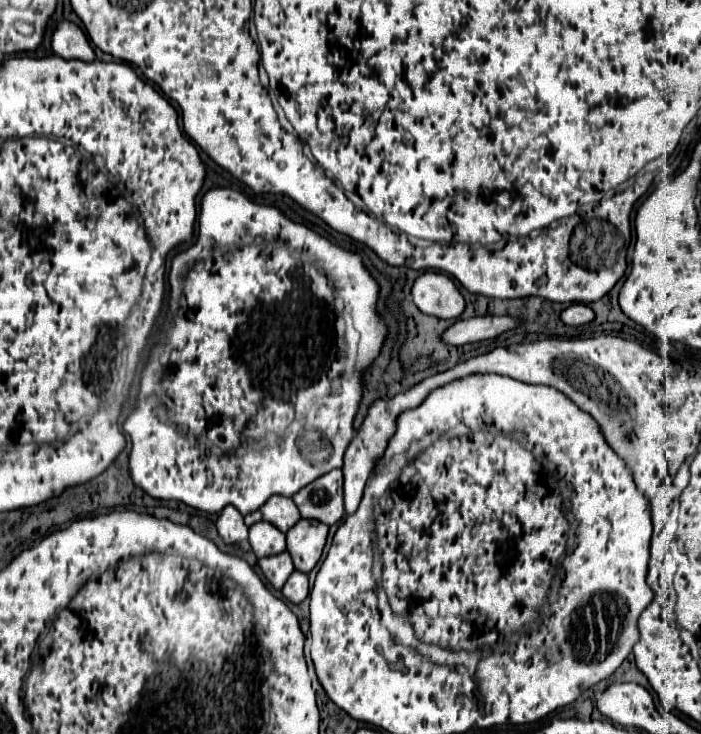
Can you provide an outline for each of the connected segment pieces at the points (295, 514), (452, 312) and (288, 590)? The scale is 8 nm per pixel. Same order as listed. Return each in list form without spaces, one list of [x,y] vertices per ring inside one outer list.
[[[273,495],[271,499],[267,499],[267,503],[263,503],[263,507],[259,507],[259,511],[245,515],[247,525],[253,525],[257,521],[269,521],[283,533],[287,533],[299,519],[301,519],[301,515],[299,515],[299,509],[295,507],[293,499],[287,499],[281,495]]]
[[[427,271],[419,275],[413,283],[411,297],[423,313],[435,315],[439,319],[457,319],[465,309],[463,295],[443,273]]]
[[[293,571],[287,579],[287,583],[283,585],[283,595],[293,601],[293,603],[301,603],[307,593],[309,593],[309,579],[307,579],[307,573],[301,573],[301,571]]]

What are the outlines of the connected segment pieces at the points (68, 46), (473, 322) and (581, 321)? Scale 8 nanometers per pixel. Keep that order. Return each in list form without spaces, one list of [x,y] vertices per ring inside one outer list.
[[[67,19],[57,21],[51,35],[51,47],[63,59],[83,59],[83,61],[95,59],[95,53],[87,41],[87,35]]]
[[[473,317],[473,319],[459,319],[455,321],[449,329],[443,331],[441,341],[447,345],[465,345],[465,343],[475,343],[483,339],[491,339],[501,335],[507,329],[513,329],[517,325],[517,319],[513,317]]]
[[[569,305],[567,309],[561,311],[561,321],[565,325],[585,325],[589,321],[593,321],[593,311],[587,305]]]

